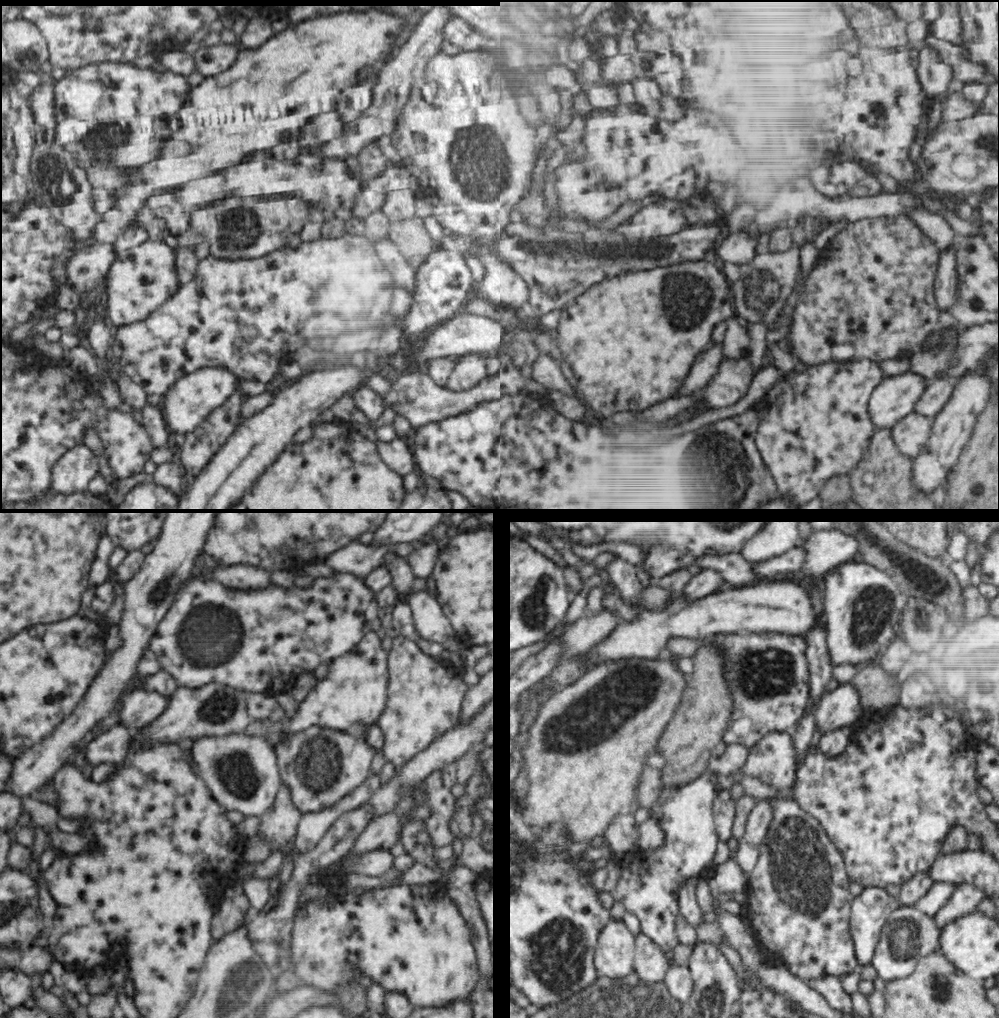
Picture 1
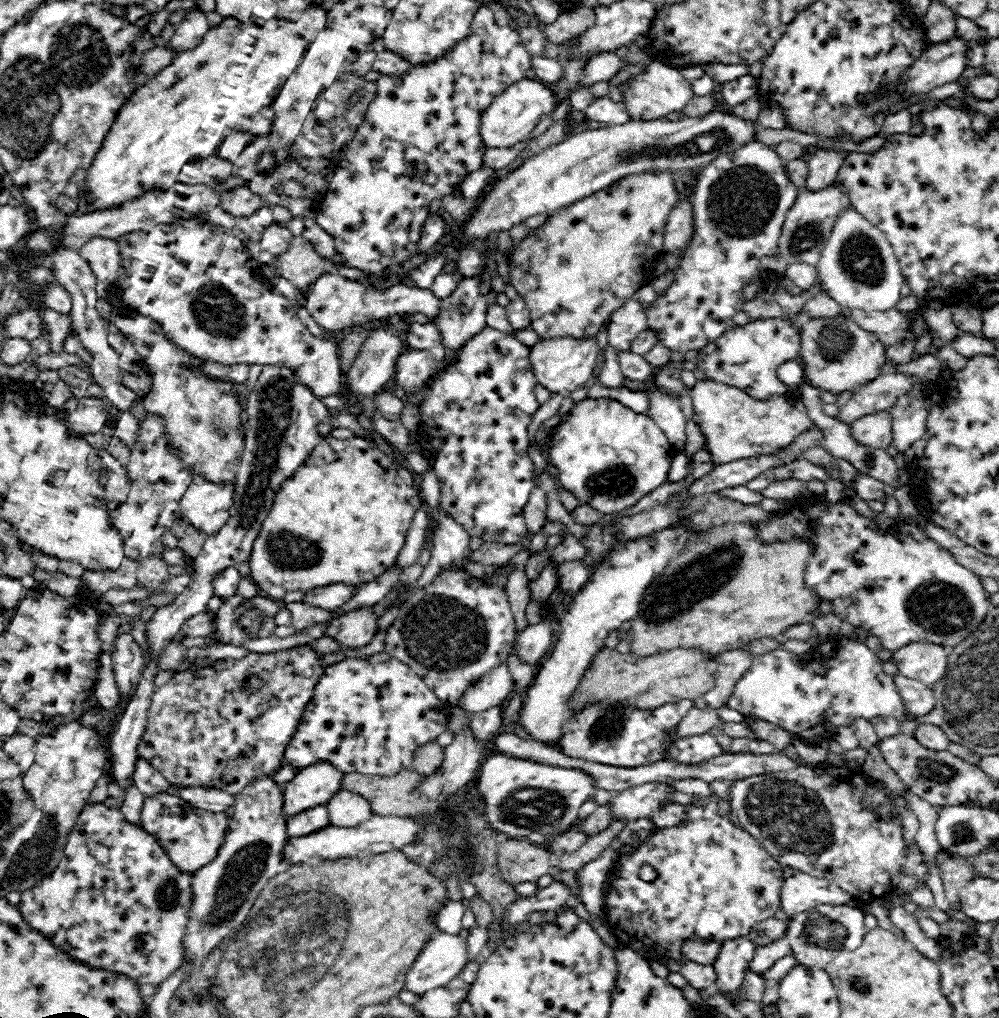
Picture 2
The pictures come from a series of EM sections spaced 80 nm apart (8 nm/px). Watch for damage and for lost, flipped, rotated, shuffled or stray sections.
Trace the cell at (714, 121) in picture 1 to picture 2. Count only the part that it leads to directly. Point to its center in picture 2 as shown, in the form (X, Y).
(159, 483)

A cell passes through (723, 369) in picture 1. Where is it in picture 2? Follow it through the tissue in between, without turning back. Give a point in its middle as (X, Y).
(354, 631)

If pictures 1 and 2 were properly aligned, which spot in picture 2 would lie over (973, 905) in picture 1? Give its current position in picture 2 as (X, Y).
(771, 991)

